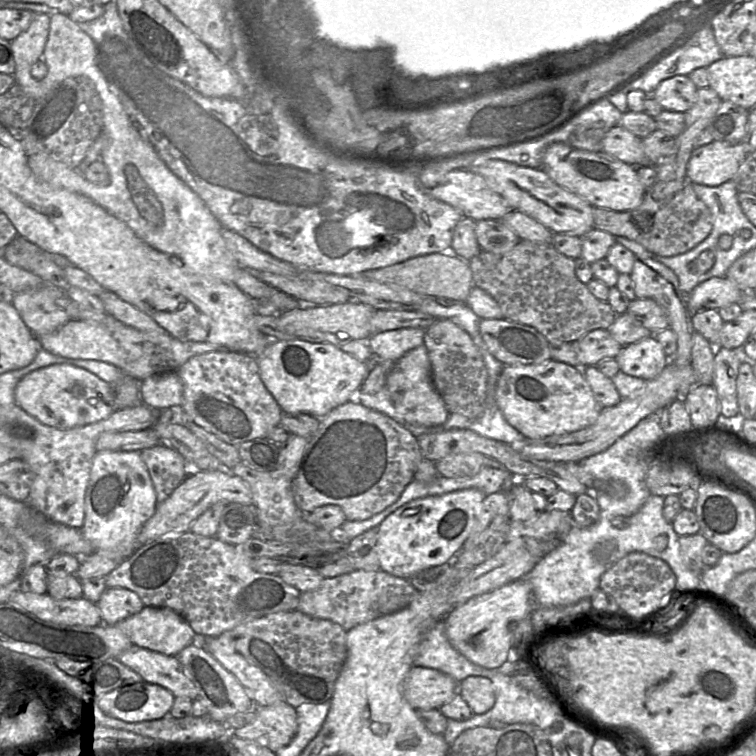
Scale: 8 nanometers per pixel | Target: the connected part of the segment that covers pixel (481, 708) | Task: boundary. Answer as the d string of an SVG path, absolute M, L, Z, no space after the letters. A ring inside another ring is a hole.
M469 676L458 684L458 693L469 706L473 715L481 715L492 709L495 690L490 679Z

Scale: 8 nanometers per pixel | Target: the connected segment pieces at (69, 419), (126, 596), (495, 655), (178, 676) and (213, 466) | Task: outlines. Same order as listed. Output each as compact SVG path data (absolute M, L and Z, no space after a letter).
M53 364L24 376L14 391L15 403L42 424L71 429L106 419L114 412L115 386L70 364Z
M107 587L96 605L100 611L102 624L108 626L116 625L145 607L135 592L122 587Z
M521 578L453 607L443 620L444 630L450 644L468 660L484 668L499 668L511 656L513 625L531 616L532 610L531 585Z
M133 645L121 653L118 659L141 675L144 682L160 685L175 697L187 697L192 701L198 698L197 689L177 656Z
M157 421L151 428L165 445L182 455L186 461L186 477L200 470L225 470L225 465L208 451L204 443L185 424L167 424Z

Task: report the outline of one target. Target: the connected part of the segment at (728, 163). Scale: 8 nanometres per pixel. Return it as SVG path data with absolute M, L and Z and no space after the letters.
M714 140L695 147L687 164L688 182L717 186L732 180L740 165L748 157L743 143Z

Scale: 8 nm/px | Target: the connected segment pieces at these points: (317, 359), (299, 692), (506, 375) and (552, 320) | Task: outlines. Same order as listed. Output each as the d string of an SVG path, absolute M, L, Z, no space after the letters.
M302 339L271 342L258 357L261 380L282 412L325 417L333 409L357 400L357 392L368 376L368 365L330 343Z
M298 610L276 612L243 622L217 637L230 652L241 654L249 663L259 667L282 694L282 700L294 708L304 704L329 701L346 658L346 631L329 620L317 619Z
M549 359L541 364L504 365L496 403L506 421L526 439L575 432L593 425L602 410L581 367Z
M520 240L513 249L502 254L481 251L468 264L474 286L487 292L498 303L504 319L533 327L550 344L576 342L593 330L608 330L616 319L617 314L608 302L596 298L577 278L575 260L559 253L551 245Z

